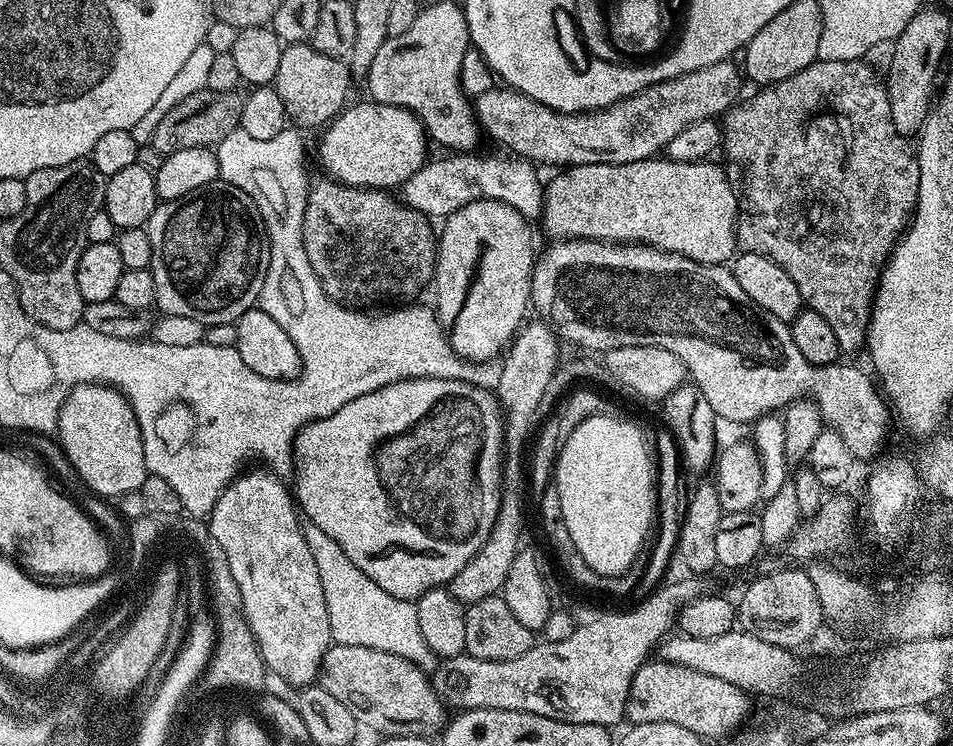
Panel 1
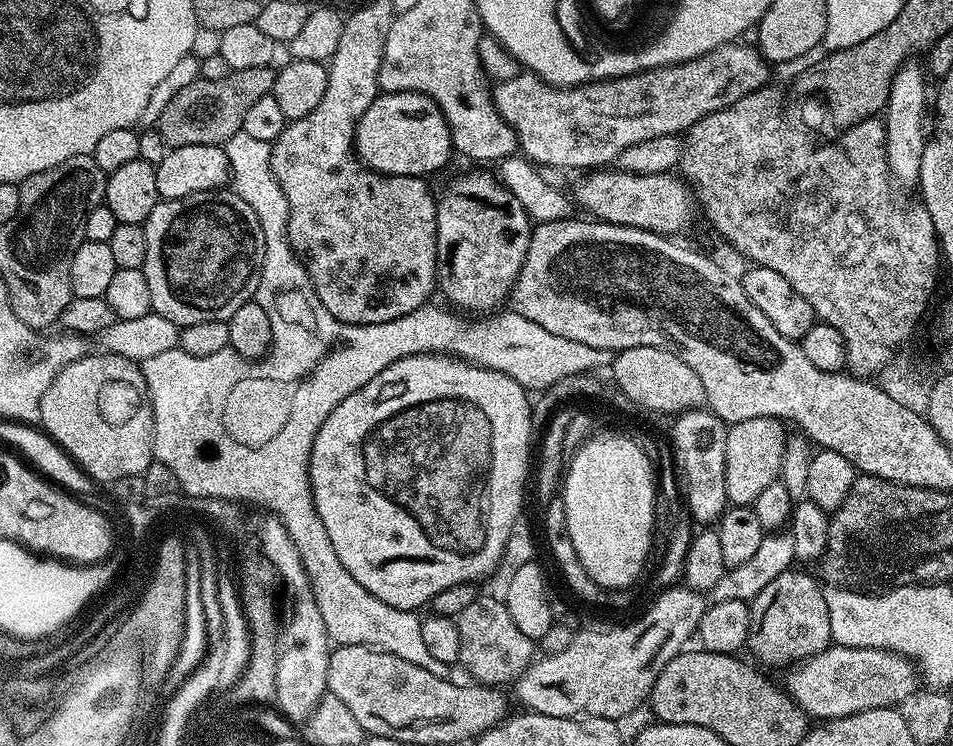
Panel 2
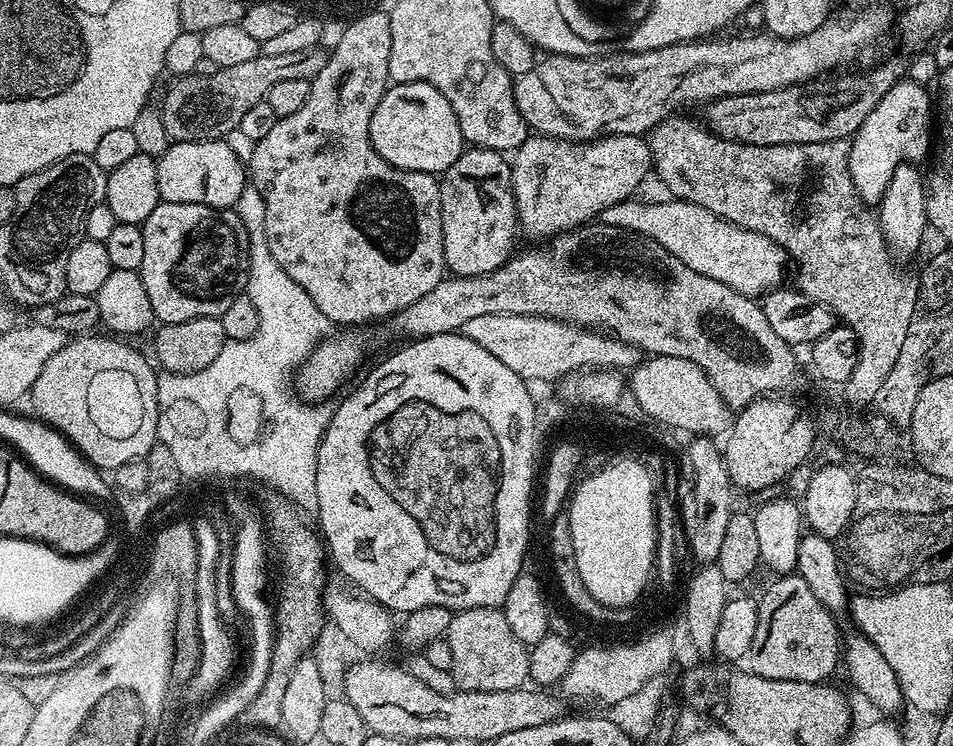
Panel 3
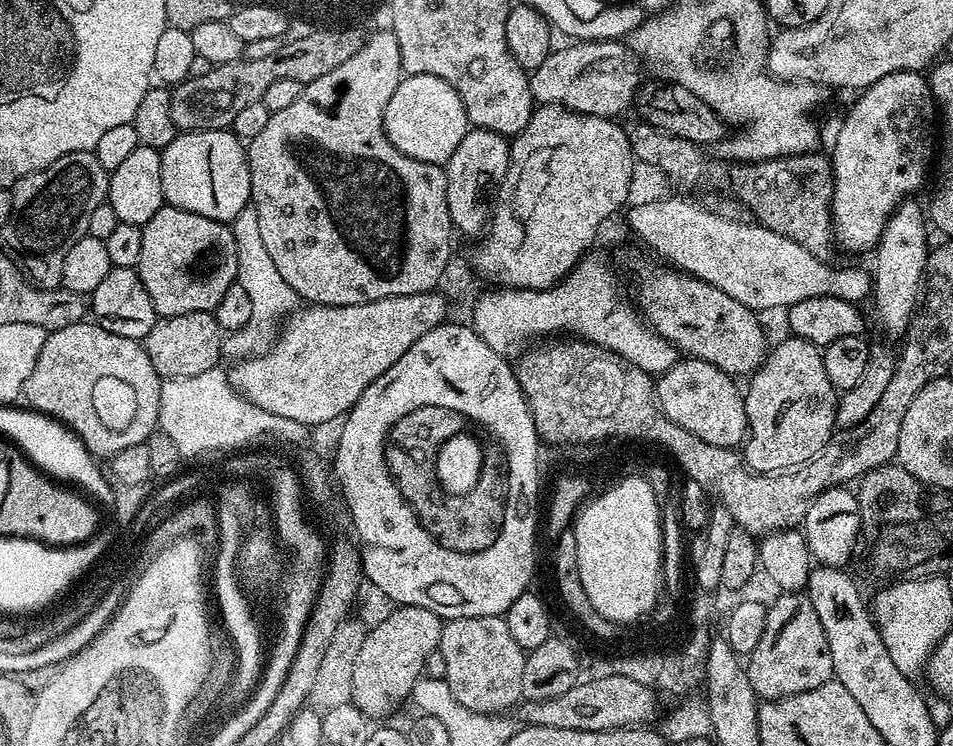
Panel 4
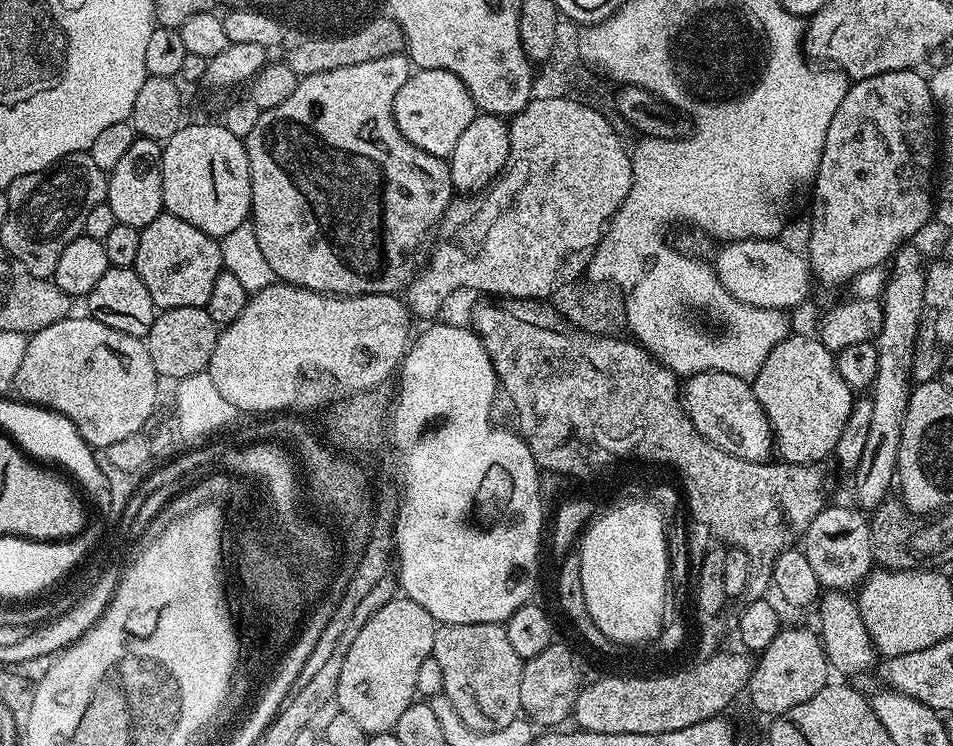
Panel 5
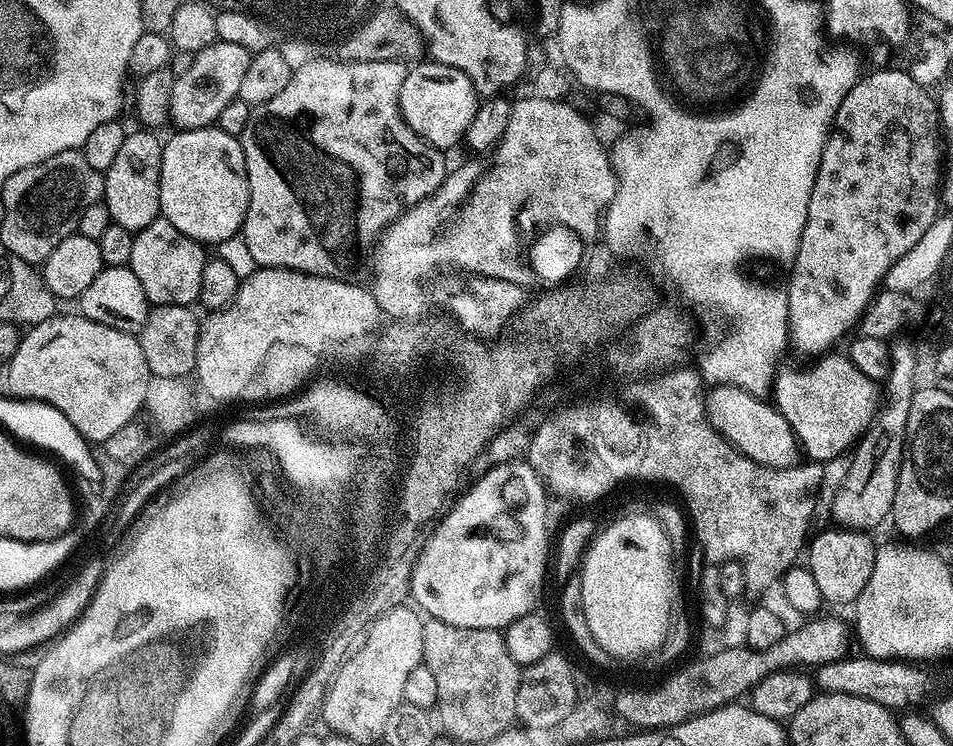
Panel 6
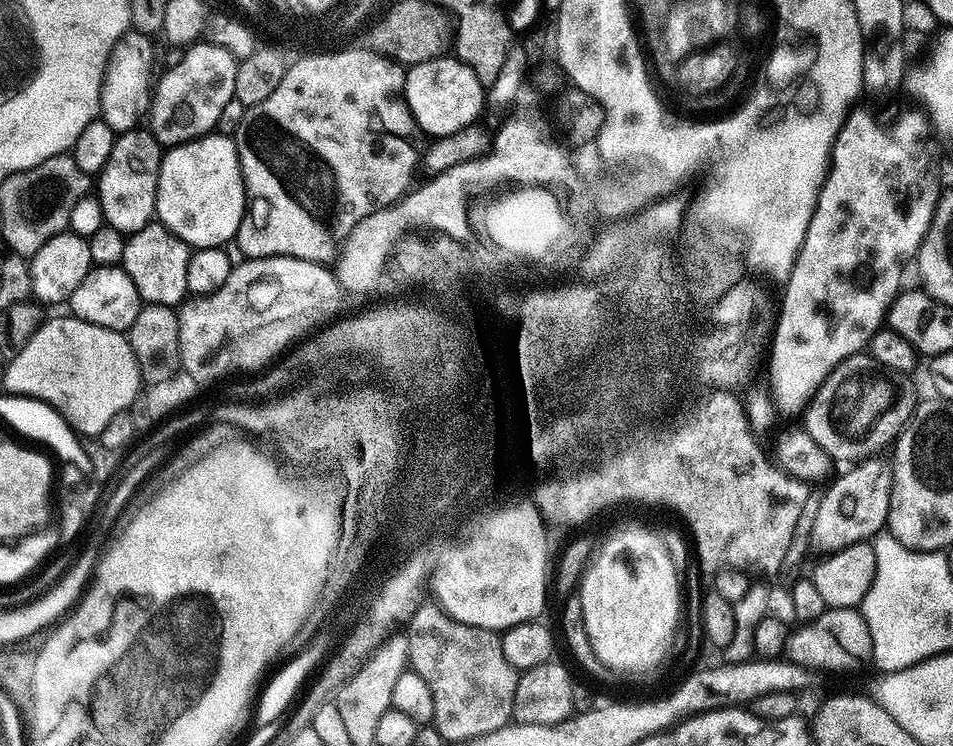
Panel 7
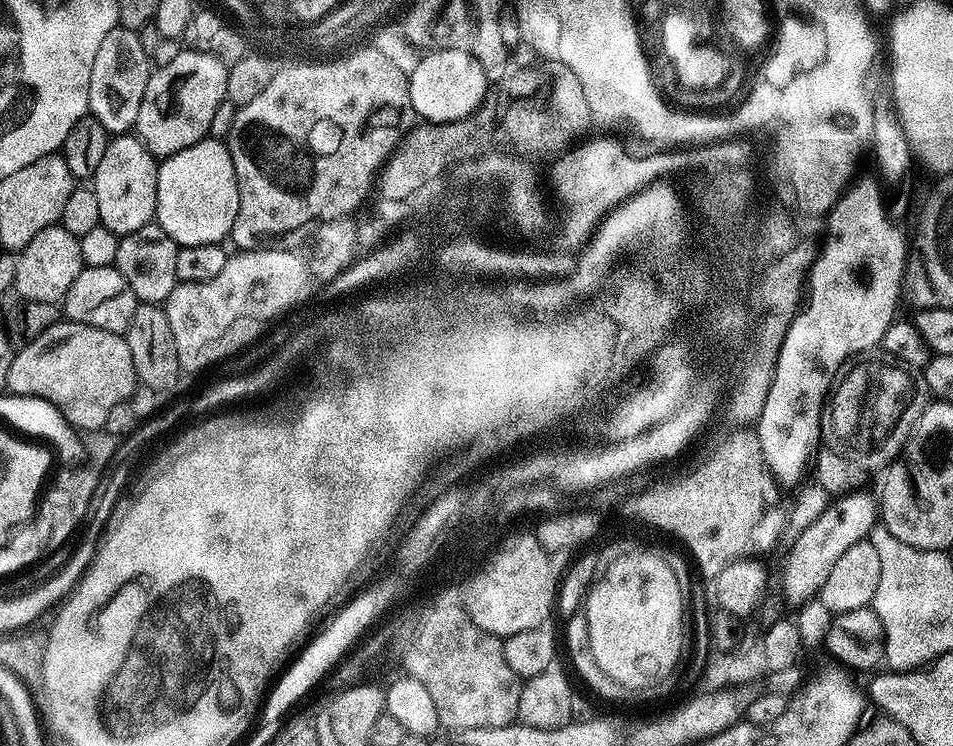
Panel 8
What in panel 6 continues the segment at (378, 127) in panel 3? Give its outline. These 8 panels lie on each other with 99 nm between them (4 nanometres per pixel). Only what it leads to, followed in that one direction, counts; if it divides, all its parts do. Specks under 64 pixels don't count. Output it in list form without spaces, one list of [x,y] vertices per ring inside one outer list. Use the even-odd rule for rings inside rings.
[[[416,62],[409,67],[400,87],[400,113],[425,142],[437,150],[449,150],[464,140],[464,131],[476,113],[478,93],[462,70],[435,62],[424,63]]]

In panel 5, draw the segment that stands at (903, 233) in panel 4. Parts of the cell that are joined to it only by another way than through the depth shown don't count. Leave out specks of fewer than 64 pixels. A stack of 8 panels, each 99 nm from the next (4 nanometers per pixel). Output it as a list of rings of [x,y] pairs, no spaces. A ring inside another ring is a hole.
[[[905,246],[897,250],[882,295],[884,305],[882,330],[874,341],[878,350],[878,374],[872,387],[876,394],[873,393],[871,397],[874,415],[870,418],[870,434],[866,438],[866,450],[862,450],[860,463],[854,468],[857,500],[855,503],[864,510],[877,508],[889,495],[888,487],[891,484],[893,487],[898,476],[896,459],[902,438],[904,415],[908,409],[908,393],[914,384],[912,359],[915,354],[915,340],[919,334],[925,282],[923,266],[926,260],[920,257],[918,249],[912,247]]]

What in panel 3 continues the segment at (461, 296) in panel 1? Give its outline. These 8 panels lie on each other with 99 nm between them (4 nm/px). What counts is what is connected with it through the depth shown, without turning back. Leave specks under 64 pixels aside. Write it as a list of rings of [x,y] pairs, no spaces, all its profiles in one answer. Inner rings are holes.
[[[465,147],[460,156],[439,177],[442,198],[442,242],[444,262],[453,277],[487,276],[513,255],[512,243],[518,237],[516,203],[512,197],[512,170],[505,153],[489,148]]]

